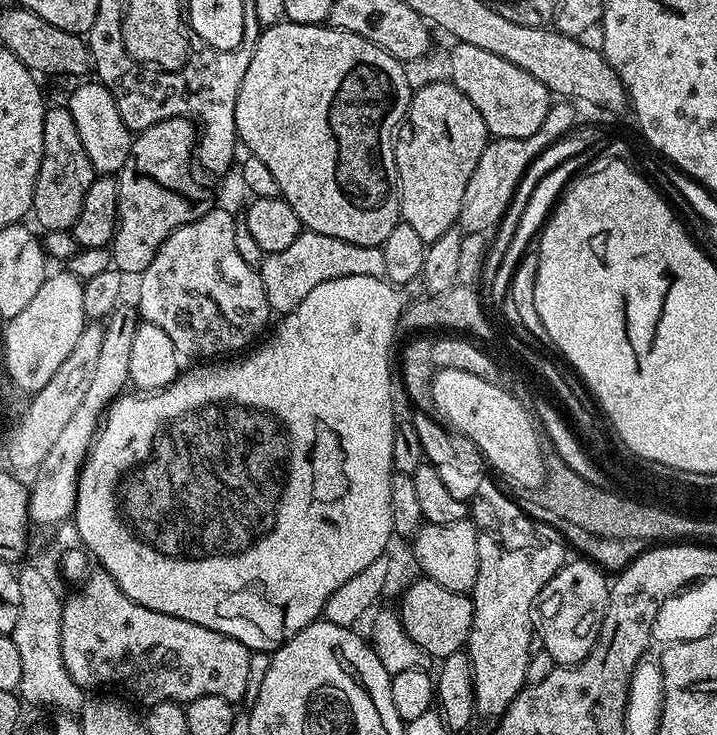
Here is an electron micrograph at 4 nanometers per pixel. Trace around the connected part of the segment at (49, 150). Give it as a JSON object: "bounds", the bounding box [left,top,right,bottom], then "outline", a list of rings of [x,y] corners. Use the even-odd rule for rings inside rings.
{"bounds":[31,106,98,232],"outline":[[[67,106],[49,107],[42,122],[42,162],[34,186],[31,215],[41,224],[44,232],[50,230],[71,230],[82,214],[82,202],[86,202],[86,190],[90,190],[98,173],[90,158],[86,158],[86,149],[74,126],[74,114]]]}

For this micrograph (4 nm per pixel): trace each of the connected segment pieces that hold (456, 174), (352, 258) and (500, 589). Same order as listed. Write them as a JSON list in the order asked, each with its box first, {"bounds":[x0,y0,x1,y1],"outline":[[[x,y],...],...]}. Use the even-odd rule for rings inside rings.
[{"bounds":[396,79,490,242],"outline":[[[447,79],[424,84],[413,91],[412,100],[408,103],[406,128],[407,124],[412,137],[396,149],[396,170],[400,173],[400,219],[425,242],[431,242],[457,227],[466,184],[478,165],[483,148],[490,141],[488,127],[486,122],[482,122],[482,114],[474,110],[474,102],[470,102],[470,98],[466,98],[466,94],[462,94],[462,90],[455,88]]]},{"bounds":[258,230,386,314],"outline":[[[307,230],[301,231],[300,236],[286,246],[286,250],[267,253],[258,267],[262,286],[266,290],[266,302],[276,314],[293,312],[298,302],[302,302],[314,286],[322,286],[322,282],[350,278],[354,274],[381,278],[385,270],[386,258],[382,258],[382,247],[358,246],[354,242],[342,242],[342,238],[330,238],[326,234]]]},{"bounds":[466,482,566,718],"outline":[[[488,482],[481,483],[476,495],[470,501],[473,513],[480,512],[480,520],[475,521],[478,542],[478,578],[472,587],[472,629],[468,635],[466,651],[472,663],[476,711],[481,717],[499,718],[508,709],[508,704],[528,684],[527,666],[534,653],[534,609],[537,607],[540,592],[550,582],[558,569],[564,567],[566,543],[558,529],[551,523],[543,524],[532,516],[527,516],[510,497],[499,492]]]}]

